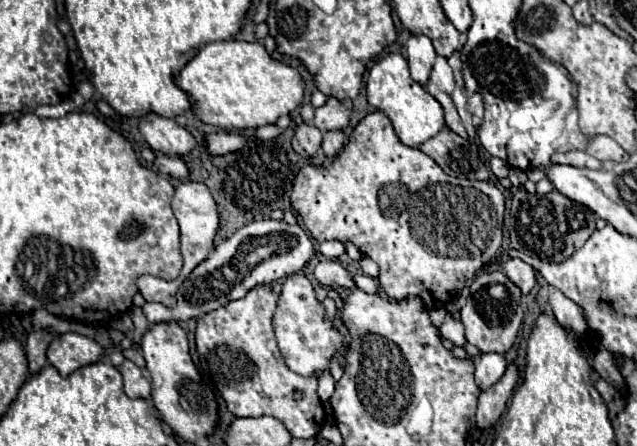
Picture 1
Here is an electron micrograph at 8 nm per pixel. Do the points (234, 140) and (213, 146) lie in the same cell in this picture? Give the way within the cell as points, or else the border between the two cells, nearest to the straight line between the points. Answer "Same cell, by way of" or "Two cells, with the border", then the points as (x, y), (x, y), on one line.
Same cell, by way of (215, 144)

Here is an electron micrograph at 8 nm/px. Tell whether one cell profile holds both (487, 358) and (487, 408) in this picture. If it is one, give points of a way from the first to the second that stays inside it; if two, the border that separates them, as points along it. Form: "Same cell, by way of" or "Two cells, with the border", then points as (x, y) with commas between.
Two cells, with the border (481, 391), (489, 389), (500, 381), (506, 372), (507, 365)

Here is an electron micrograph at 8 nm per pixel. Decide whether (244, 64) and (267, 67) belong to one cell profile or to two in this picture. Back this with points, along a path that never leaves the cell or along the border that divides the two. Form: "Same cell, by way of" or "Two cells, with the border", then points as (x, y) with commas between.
Same cell, by way of (258, 65)

